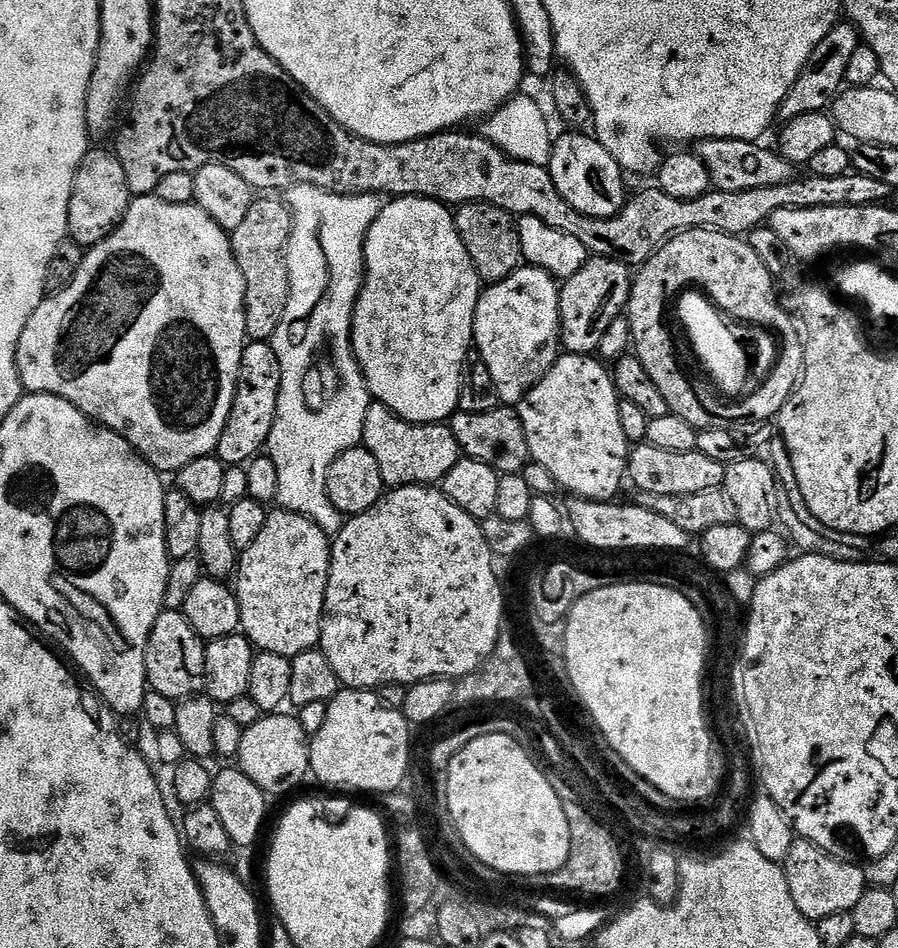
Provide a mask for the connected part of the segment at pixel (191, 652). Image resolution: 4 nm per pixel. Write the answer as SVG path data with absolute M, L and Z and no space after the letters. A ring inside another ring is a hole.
M165 610L154 622L146 646L146 674L151 691L179 702L204 692L205 641L190 626L183 611Z

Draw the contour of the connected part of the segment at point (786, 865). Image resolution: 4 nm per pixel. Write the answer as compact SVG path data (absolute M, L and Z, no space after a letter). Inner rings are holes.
M793 839L790 854L786 854L782 867L786 874L786 886L790 886L790 898L794 898L794 906L798 906L808 920L817 922L832 914L851 912L854 906L858 906L858 898L862 898L869 887L868 879L859 863L847 864L844 860L847 859L824 852L808 840Z

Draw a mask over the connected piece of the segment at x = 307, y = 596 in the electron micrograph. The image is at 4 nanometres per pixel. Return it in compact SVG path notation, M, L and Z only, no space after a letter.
M269 511L268 521L262 530L258 530L258 538L254 538L254 542L250 542L250 546L239 553L238 567L234 573L240 627L253 649L291 658L313 651L319 645L320 620L324 617L324 595L331 561L330 537L314 521L297 512Z

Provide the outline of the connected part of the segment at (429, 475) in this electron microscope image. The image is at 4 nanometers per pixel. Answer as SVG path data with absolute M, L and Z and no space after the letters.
M375 402L366 410L362 444L370 454L374 454L374 462L378 462L378 470L382 470L382 478L389 489L439 485L447 472L462 458L458 442L447 423L411 424L409 420L395 416L386 406Z

